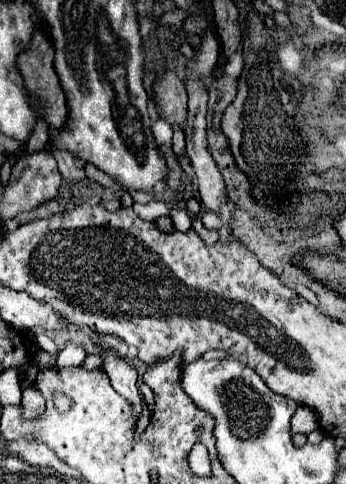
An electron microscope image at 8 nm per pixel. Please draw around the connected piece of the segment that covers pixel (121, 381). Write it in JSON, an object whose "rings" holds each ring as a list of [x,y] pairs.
{"rings":[[[101,347],[105,351],[105,359],[103,359],[103,367],[105,373],[111,379],[113,389],[123,395],[131,405],[139,407],[141,405],[141,393],[137,393],[137,371],[121,357],[117,357],[117,353],[109,351],[107,347]]]}

